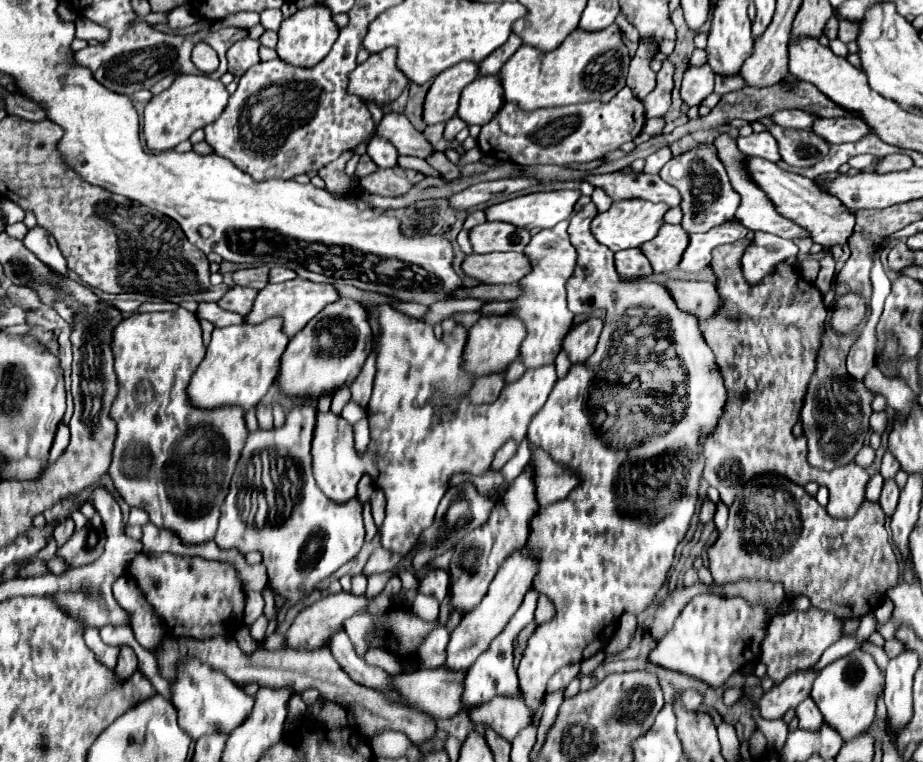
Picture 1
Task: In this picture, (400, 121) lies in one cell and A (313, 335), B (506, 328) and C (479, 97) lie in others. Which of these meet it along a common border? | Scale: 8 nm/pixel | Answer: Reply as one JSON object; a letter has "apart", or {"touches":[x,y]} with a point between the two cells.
{"A":"apart","B":"apart","C":"apart"}

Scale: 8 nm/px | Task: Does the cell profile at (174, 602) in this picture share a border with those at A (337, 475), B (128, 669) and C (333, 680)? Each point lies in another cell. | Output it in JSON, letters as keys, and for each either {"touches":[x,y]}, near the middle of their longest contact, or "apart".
{"A":"apart","B":"apart","C":{"touches":[217,635]}}

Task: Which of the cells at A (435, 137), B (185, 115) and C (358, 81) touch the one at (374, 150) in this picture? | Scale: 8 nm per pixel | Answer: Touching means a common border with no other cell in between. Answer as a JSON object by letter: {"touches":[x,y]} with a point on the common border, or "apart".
{"A":"apart","B":"apart","C":"apart"}

